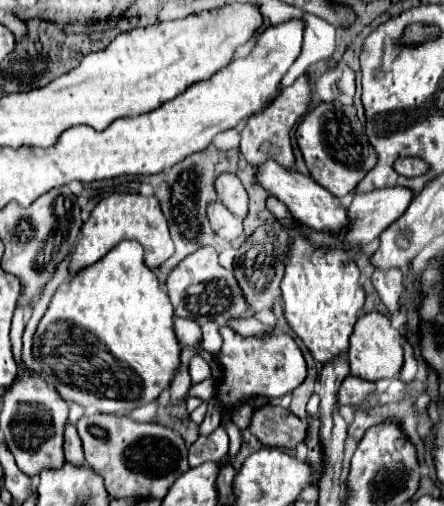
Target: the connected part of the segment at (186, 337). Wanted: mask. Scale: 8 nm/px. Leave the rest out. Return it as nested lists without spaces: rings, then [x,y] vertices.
[[[178,316],[174,318],[174,332],[176,338],[184,344],[184,346],[198,346],[200,344],[200,326],[194,320],[180,320]]]

